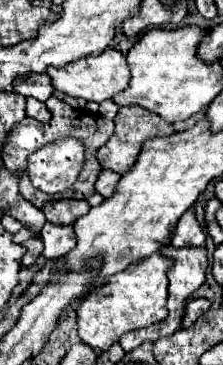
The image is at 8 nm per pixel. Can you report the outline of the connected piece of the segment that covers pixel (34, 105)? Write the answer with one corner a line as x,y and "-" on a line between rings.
26,99
26,115
28,117
34,117
42,123
48,123
50,121
50,111
46,107
46,103
40,103
38,99

